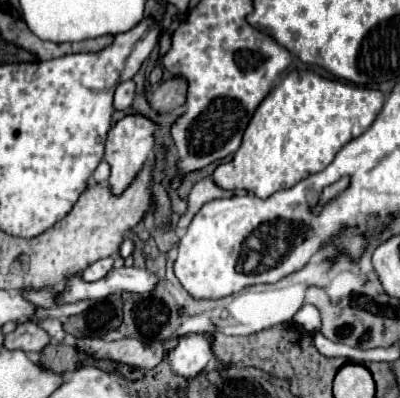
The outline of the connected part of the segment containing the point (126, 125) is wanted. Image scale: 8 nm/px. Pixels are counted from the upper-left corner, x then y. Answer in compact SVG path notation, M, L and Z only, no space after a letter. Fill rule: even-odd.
M139 113L125 115L123 119L119 119L109 129L103 159L111 165L111 177L109 177L111 191L115 191L119 195L127 187L127 183L131 183L131 179L137 175L137 171L143 167L143 163L151 155L151 151L155 147L155 133L157 131L159 131L159 123L155 123L153 119L149 119L145 115L139 115Z

